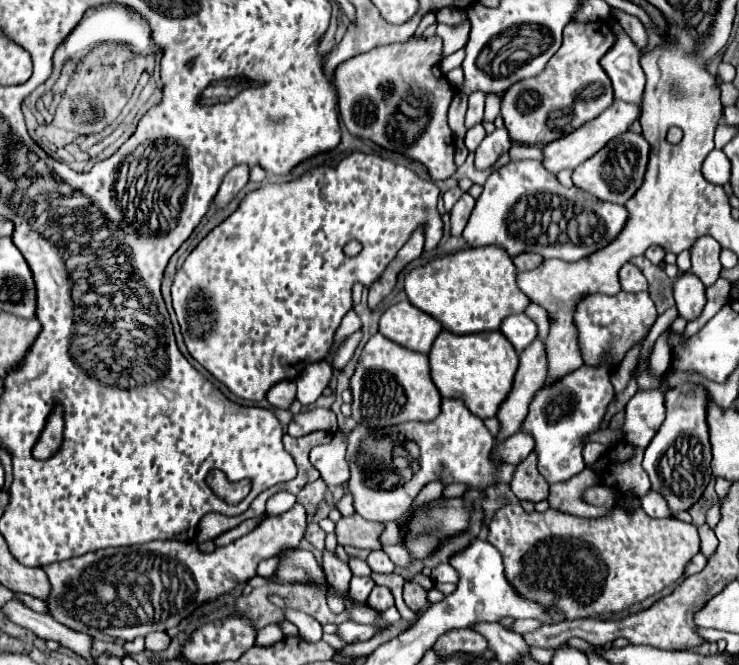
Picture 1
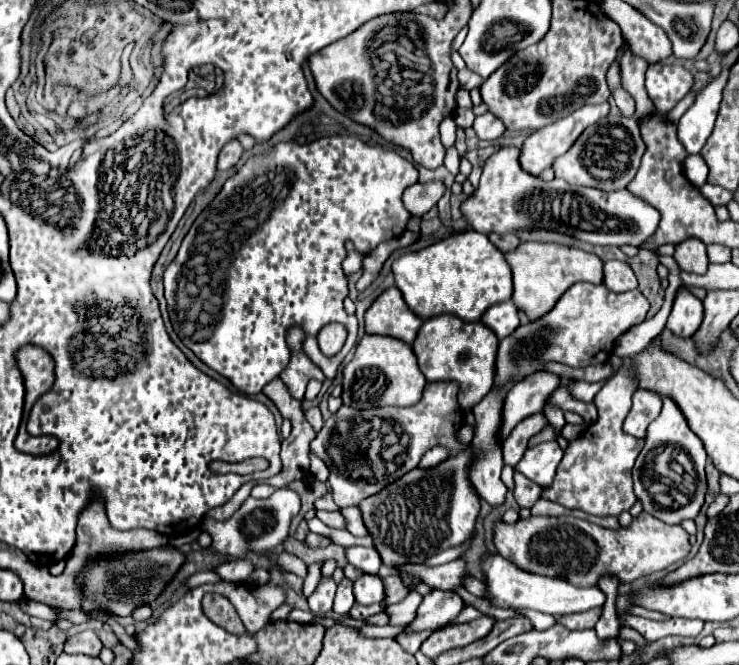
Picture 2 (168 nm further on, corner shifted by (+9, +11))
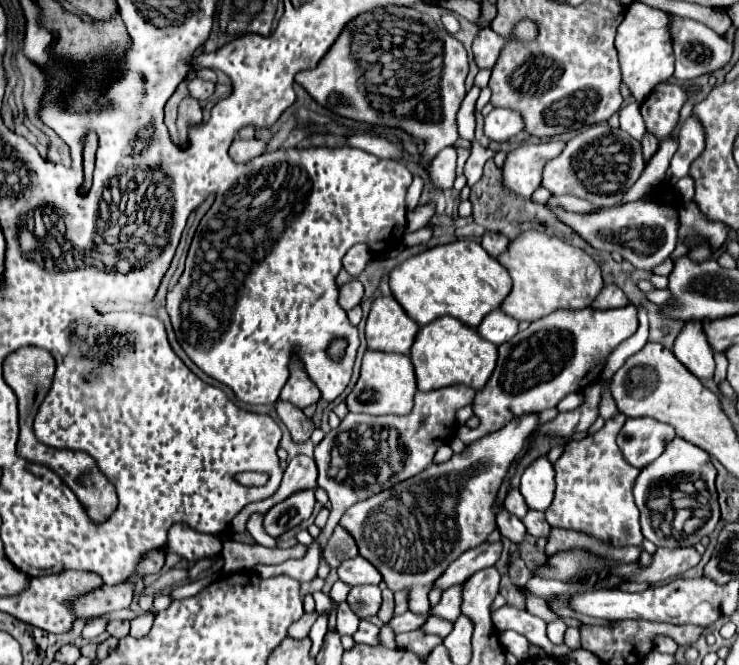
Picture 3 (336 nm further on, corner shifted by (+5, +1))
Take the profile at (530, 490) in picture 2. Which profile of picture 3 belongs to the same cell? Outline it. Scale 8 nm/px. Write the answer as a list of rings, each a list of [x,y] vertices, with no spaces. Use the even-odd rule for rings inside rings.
[[[527,511],[527,515],[523,517],[523,525],[527,527],[527,533],[533,537],[549,537],[551,525],[545,521],[545,515],[539,511]]]

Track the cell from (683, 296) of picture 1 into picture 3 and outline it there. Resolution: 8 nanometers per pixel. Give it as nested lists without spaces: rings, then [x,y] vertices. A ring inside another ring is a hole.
[[[691,321],[685,323],[683,331],[679,333],[675,347],[673,347],[675,357],[701,381],[713,379],[715,375],[715,359],[713,351],[703,335],[701,321]]]

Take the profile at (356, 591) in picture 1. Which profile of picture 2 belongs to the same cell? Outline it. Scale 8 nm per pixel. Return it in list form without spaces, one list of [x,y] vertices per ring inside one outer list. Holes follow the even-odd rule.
[[[343,579],[337,587],[337,595],[335,595],[335,603],[333,603],[333,611],[339,615],[347,615],[349,609],[353,607],[355,597],[353,597],[353,581],[351,579]]]

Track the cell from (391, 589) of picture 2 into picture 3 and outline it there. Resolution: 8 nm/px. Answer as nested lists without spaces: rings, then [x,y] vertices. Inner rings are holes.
[[[383,589],[383,603],[381,603],[381,609],[379,609],[377,617],[383,623],[389,623],[389,619],[393,617],[393,593],[389,589]]]

